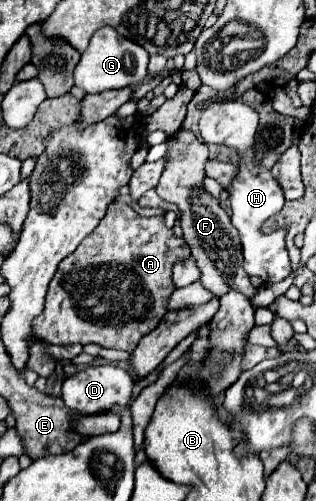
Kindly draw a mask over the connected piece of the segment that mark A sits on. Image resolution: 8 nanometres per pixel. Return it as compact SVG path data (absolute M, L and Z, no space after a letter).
M110 204L100 224L80 242L80 246L70 256L60 262L46 294L46 308L38 320L34 320L34 336L50 344L96 342L104 348L132 352L140 338L152 332L166 314L166 304L174 290L172 266L186 256L190 256L190 246L184 242L184 238L176 238L174 232L166 228L162 216L142 218L126 204Z

